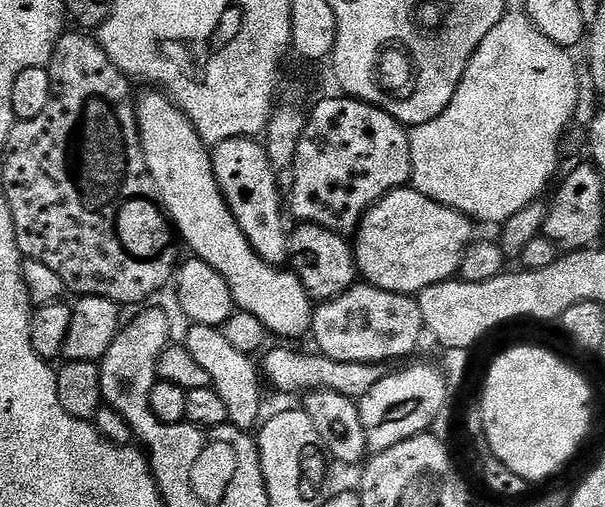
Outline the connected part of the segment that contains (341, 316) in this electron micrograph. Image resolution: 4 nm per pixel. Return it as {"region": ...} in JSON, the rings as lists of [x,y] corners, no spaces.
{"region":[[[357,282],[345,290],[345,294],[324,300],[314,309],[310,335],[315,336],[314,347],[337,362],[386,365],[387,360],[399,360],[409,355],[418,346],[419,339],[424,339],[425,329],[421,306],[414,295]]]}

